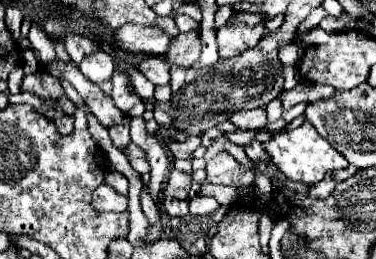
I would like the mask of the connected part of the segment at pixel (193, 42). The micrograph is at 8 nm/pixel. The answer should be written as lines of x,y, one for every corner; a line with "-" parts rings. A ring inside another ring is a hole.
190,32
190,34
180,34
170,42
168,52
164,54
168,62
180,66
180,68
190,68
200,56
200,38

